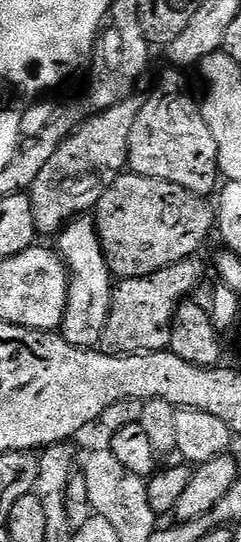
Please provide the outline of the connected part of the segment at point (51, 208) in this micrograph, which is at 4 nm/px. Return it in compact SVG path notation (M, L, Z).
M133 96L106 108L101 114L87 118L72 135L50 156L50 160L38 172L34 184L27 190L30 208L34 208L34 224L37 235L59 235L72 221L95 211L98 200L118 176L125 173L130 148L130 128L140 111L141 99Z

